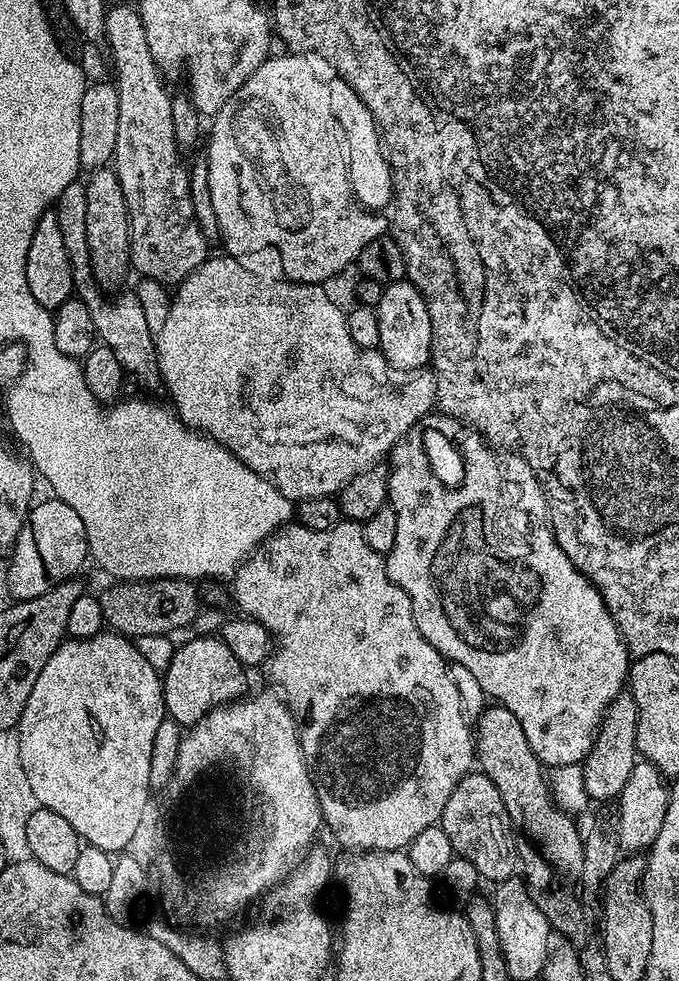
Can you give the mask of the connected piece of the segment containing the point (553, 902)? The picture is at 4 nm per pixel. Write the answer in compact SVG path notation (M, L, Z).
M488 706L485 707L483 712L480 713L478 717L478 723L480 723L480 732L478 728L478 737L474 742L474 752L478 757L478 768L479 771L483 772L485 776L490 778L490 782L494 782L494 786L498 786L498 790L502 794L502 802L508 811L508 817L510 817L513 825L515 825L519 831L520 828L522 831L524 831L525 840L522 840L522 843L519 845L518 852L522 857L523 867L524 864L526 867L528 867L525 872L523 869L522 876L526 881L529 889L532 891L532 900L538 906L538 910L542 910L542 914L546 914L548 923L552 925L553 933L560 934L560 932L565 932L565 934L573 940L573 942L571 941L573 945L584 944L588 940L587 934L584 933L584 931L586 931L588 928L588 920L586 917L584 917L583 906L580 905L578 901L576 901L576 896L574 893L572 893L572 887L577 887L577 885L580 884L580 875L582 874L582 858L584 857L584 836L582 835L582 832L579 832L579 830L576 829L576 820L573 819L573 817L567 812L564 812L562 809L560 809L556 804L556 801L554 801L553 797L550 795L550 780L546 775L545 765L540 763L539 758L537 758L537 756L534 754L534 750L530 750L530 742L526 742L526 734L523 732L522 725L520 725L518 722L518 718L514 718L514 714L510 714L510 710L506 710L505 708L499 706Z

